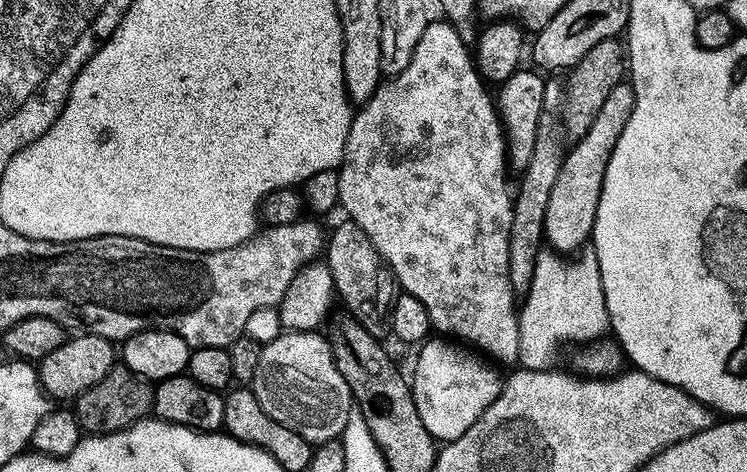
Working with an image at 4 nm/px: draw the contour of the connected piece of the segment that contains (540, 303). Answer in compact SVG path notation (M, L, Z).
M585 246L571 258L565 258L555 250L541 250L534 266L530 290L521 304L524 304L518 308L518 364L521 368L547 369L563 344L584 346L601 339L610 325L595 247Z

